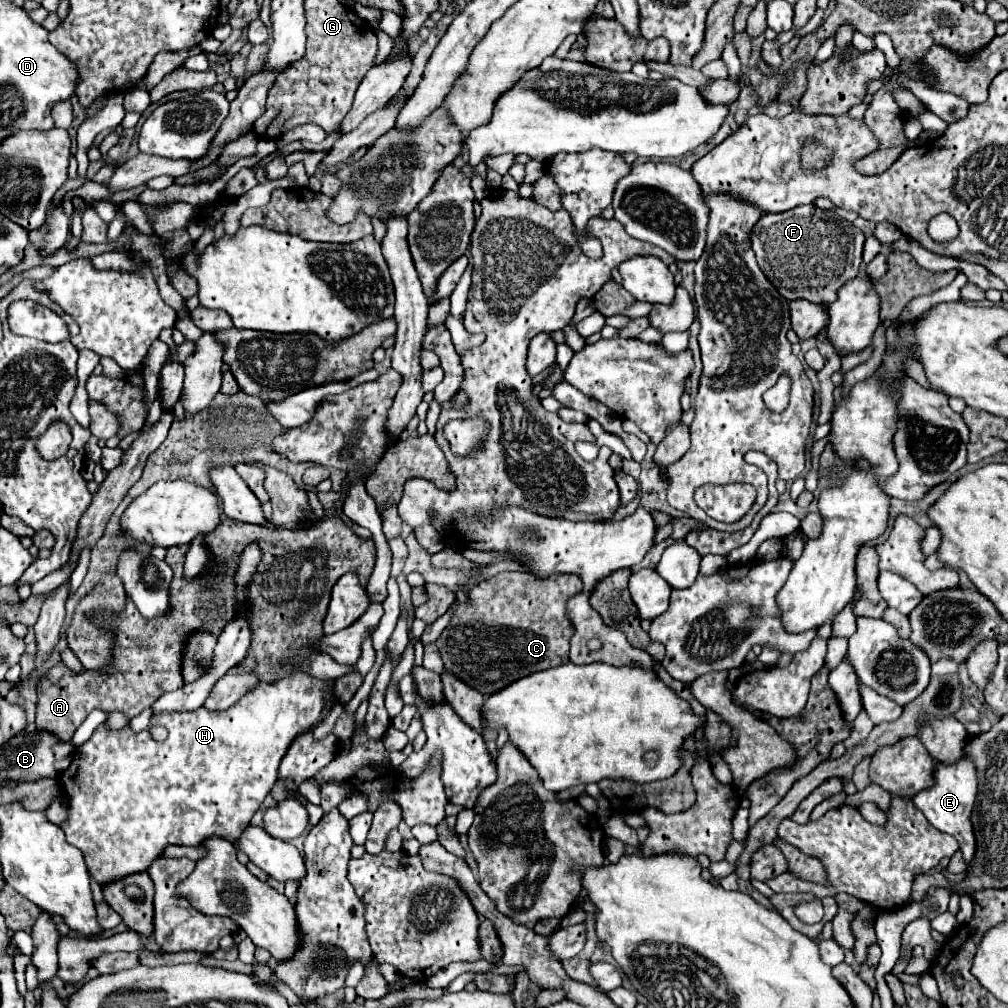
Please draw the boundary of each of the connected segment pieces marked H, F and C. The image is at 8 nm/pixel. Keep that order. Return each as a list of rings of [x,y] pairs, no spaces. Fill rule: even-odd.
[[[295,666],[291,670],[291,674],[277,678],[273,682],[259,682],[253,690],[249,690],[243,698],[237,700],[237,704],[233,704],[227,710],[221,712],[207,712],[205,708],[193,710],[193,712],[159,712],[151,716],[151,728],[153,726],[163,726],[169,734],[163,742],[157,742],[151,738],[149,730],[143,730],[139,734],[131,734],[127,728],[119,730],[119,732],[105,732],[105,724],[99,726],[91,740],[87,744],[83,744],[83,748],[79,748],[79,752],[75,752],[71,766],[59,776],[59,784],[67,796],[69,802],[69,818],[67,822],[61,824],[67,842],[73,844],[75,848],[79,848],[85,856],[89,874],[99,882],[99,884],[107,884],[109,880],[117,880],[117,876],[127,876],[127,874],[135,874],[135,872],[143,872],[147,870],[147,864],[151,864],[151,860],[161,856],[161,850],[167,844],[177,844],[177,846],[199,846],[207,836],[221,836],[227,840],[233,840],[235,836],[239,836],[239,832],[251,822],[251,816],[257,812],[257,808],[261,806],[261,802],[265,800],[265,796],[271,790],[271,784],[275,784],[277,780],[277,772],[279,772],[279,764],[283,760],[283,756],[287,754],[289,746],[295,742],[297,736],[307,734],[321,718],[325,706],[327,706],[327,692],[333,688],[333,680],[319,680],[315,676],[311,676],[309,672],[301,670],[299,666]]]
[[[807,204],[781,214],[763,214],[751,234],[751,248],[765,276],[779,288],[787,300],[809,300],[815,304],[831,304],[837,290],[859,274],[865,234],[851,222],[839,226],[829,220],[827,212]]]
[[[499,572],[493,578],[481,580],[473,590],[469,592],[471,602],[455,602],[453,604],[453,618],[451,624],[443,630],[443,634],[437,638],[437,646],[445,664],[445,670],[459,676],[465,684],[479,690],[483,696],[497,692],[497,688],[503,688],[511,684],[517,678],[529,676],[539,670],[555,668],[569,662],[569,642],[575,634],[575,626],[571,620],[567,620],[567,602],[569,598],[579,594],[583,590],[583,582],[575,574],[551,574],[547,578],[537,578],[531,572]]]

